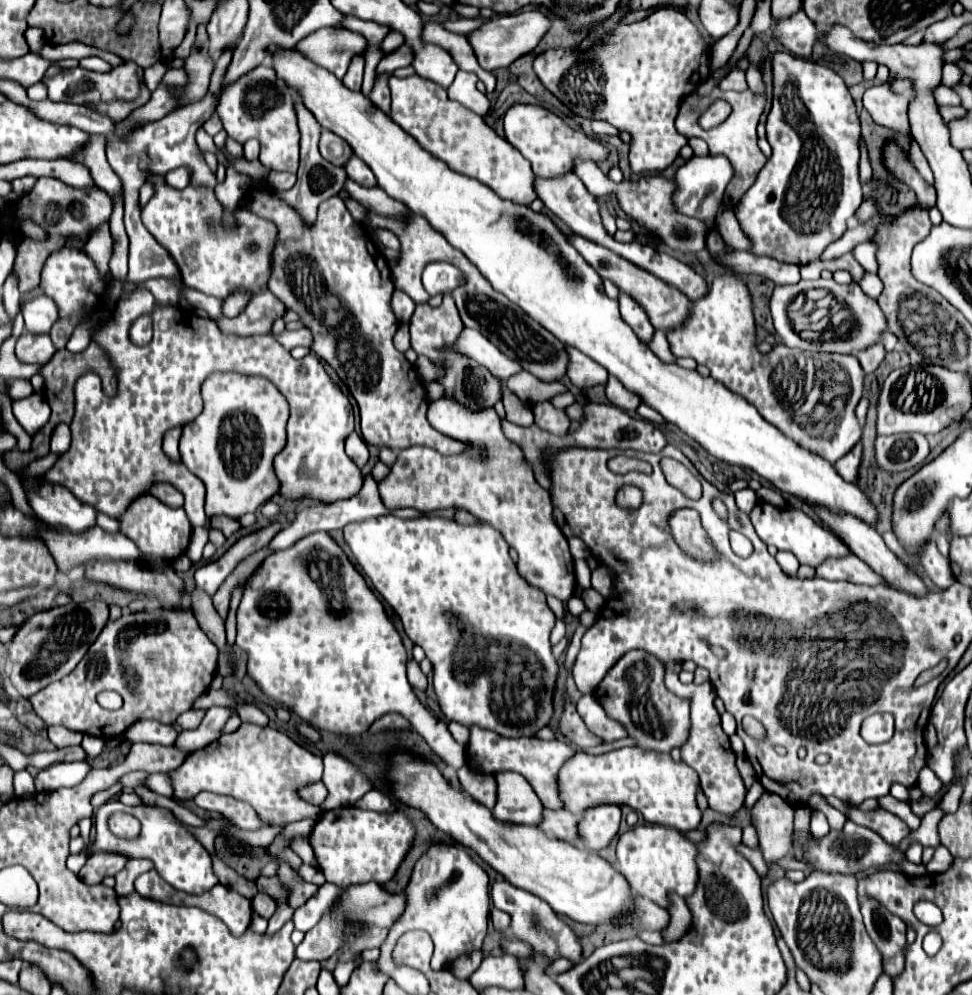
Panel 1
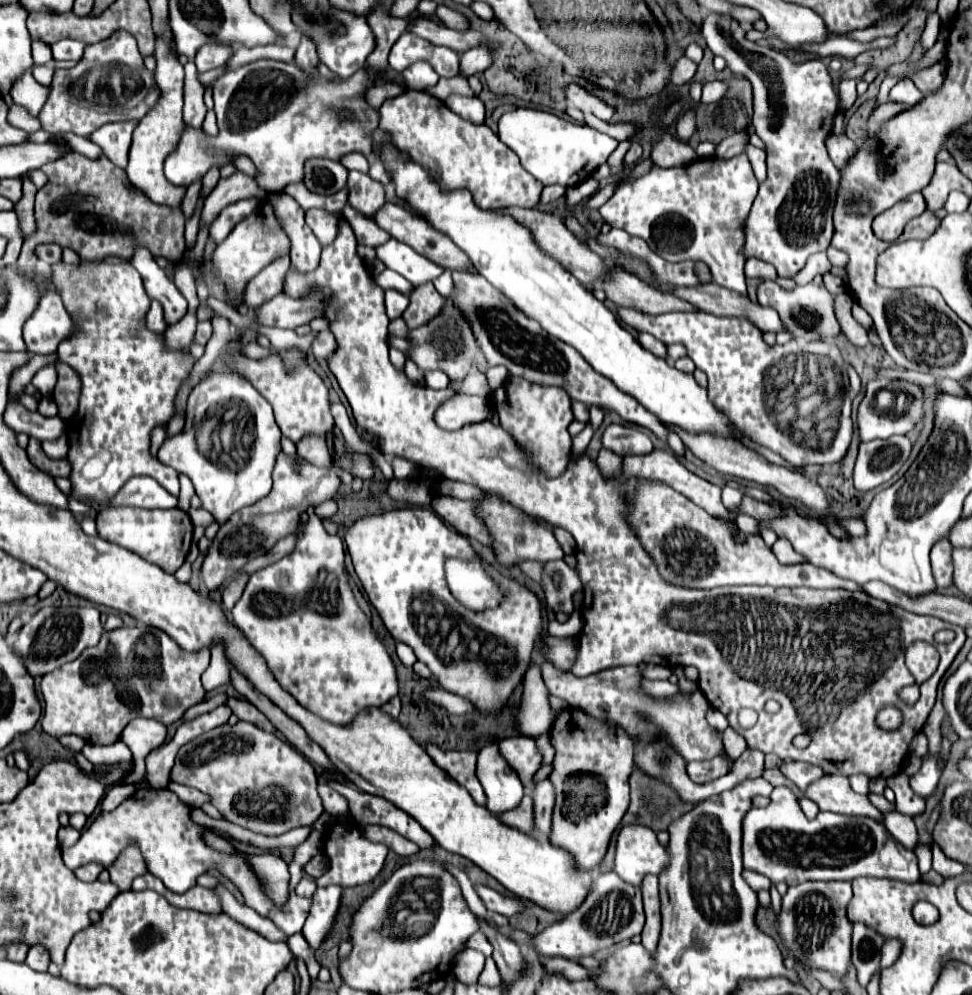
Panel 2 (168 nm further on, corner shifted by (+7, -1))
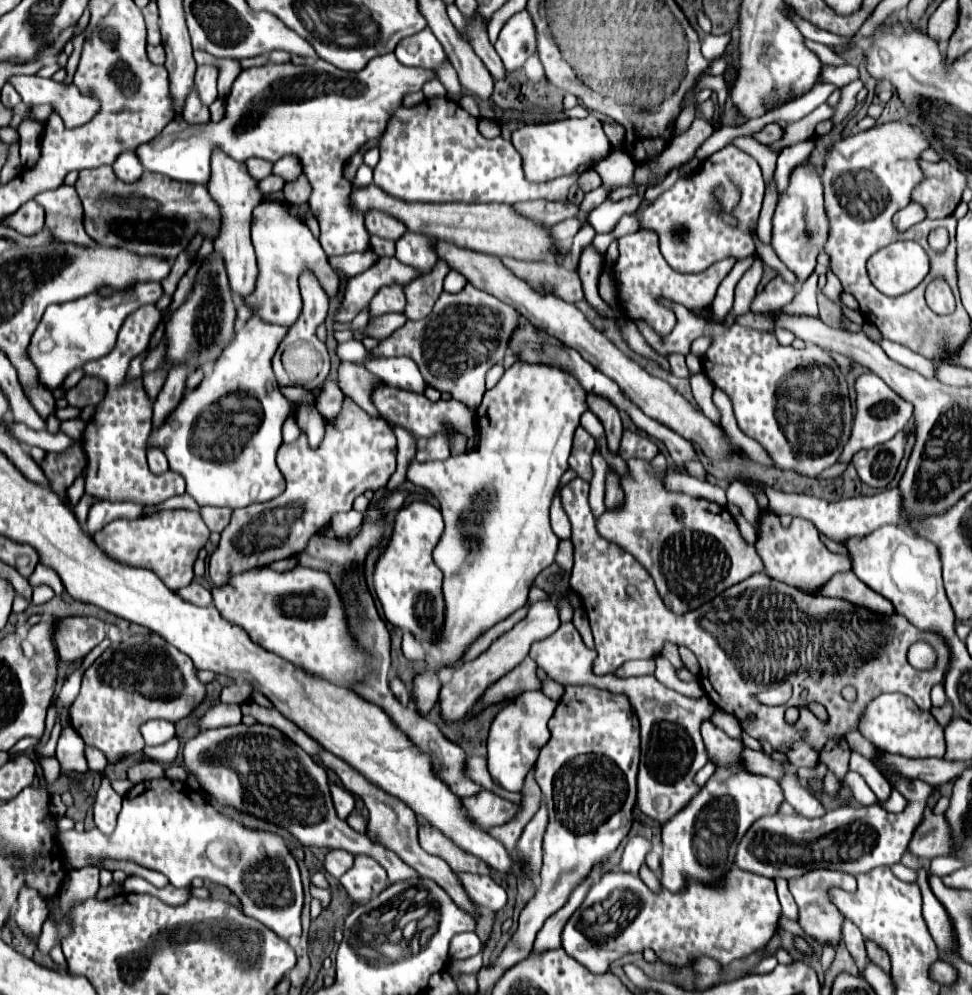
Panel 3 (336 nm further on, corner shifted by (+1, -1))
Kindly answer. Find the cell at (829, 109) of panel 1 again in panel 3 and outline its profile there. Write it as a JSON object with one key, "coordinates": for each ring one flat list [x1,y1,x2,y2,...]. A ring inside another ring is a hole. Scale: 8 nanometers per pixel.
{"coordinates":[[805,163,799,165,793,175,787,191,781,195,775,215,773,215,773,239,771,245,787,269,803,283,815,269,817,253,823,251,827,239,827,215,823,207,823,185,819,183,819,173,809,169]]}

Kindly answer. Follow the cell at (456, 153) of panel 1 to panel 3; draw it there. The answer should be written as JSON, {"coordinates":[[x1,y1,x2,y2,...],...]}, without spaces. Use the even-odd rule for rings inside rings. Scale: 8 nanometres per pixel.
{"coordinates":[[445,97,423,101,415,107,401,107,391,117,387,131,381,139,381,159,373,169,373,183,381,187,387,195,397,197,401,201,417,201,417,203,449,203,449,201,463,201,463,203,519,203,529,199,551,199,551,201,565,201,569,187,577,183,583,171,595,167,599,161,591,161,591,165,579,167,573,175,559,177,551,183,527,183,521,167,521,155,513,147,513,143,505,141,503,137,497,139,483,139,477,131,477,119,469,115,459,103,447,101]]}

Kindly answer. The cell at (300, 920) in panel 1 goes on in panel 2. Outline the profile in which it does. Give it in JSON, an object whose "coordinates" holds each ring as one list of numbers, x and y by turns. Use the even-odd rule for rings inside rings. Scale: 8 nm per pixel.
{"coordinates":[[149,787,145,791,135,791,135,795,125,799,117,809,101,811,97,819,81,833,81,839,73,847,63,849,63,863,71,871,91,861,99,861,103,863,103,867,109,867,109,863,117,859,119,851,125,849,129,839,137,839,137,843,141,845,141,853,145,855,149,873,159,877,167,889,175,893,185,893,191,887,195,887,195,881,201,873,209,871,211,867,217,867,225,877,229,877,239,887,239,891,245,895,245,903,251,909,255,909,259,915,273,919,273,923,287,937,299,933,311,909,311,899,297,897,291,887,289,903,281,911,273,911,273,903,269,903,269,899,265,899,265,893,257,887,257,879,253,879,253,871,249,871,249,867,245,867,241,859,221,855,211,847,207,847,201,839,201,831,203,829,189,819,189,807,181,803,173,791]]}

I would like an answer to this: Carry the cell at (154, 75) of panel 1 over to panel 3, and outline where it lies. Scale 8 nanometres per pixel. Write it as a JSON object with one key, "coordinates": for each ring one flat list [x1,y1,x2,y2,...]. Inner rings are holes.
{"coordinates":[[147,45,147,55,149,55,149,61,155,63,155,65,163,65,165,63,163,45]]}

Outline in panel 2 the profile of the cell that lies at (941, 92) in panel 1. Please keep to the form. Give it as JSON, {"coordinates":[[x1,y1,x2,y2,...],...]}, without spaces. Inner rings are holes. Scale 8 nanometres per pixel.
{"coordinates":[[903,79,903,81,899,81,899,83,891,89,889,97,891,97,893,101,897,101,897,103,905,103,905,105,913,107,913,105,917,105,925,95,915,87,915,83,913,83,911,79]]}

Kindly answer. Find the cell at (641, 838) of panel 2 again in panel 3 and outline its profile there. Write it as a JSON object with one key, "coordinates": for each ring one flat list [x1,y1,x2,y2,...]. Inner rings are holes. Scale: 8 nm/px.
{"coordinates":[[631,837,623,851,623,857,621,857,621,869,629,871,629,873,637,873,649,851,651,851,651,843,647,839]]}

